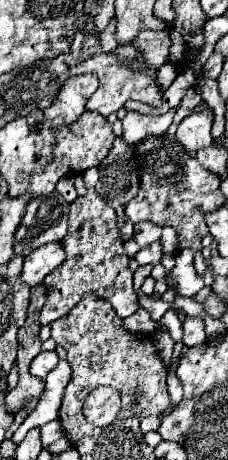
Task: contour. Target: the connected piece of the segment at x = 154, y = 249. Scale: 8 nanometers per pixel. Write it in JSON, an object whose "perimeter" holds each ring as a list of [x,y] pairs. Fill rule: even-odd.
{"perimeter":[[[153,242],[153,244],[145,246],[145,248],[141,248],[141,250],[135,254],[135,260],[137,260],[139,264],[151,264],[151,266],[155,266],[155,264],[161,262],[161,256],[163,256],[161,244],[159,244],[159,242]]]}

